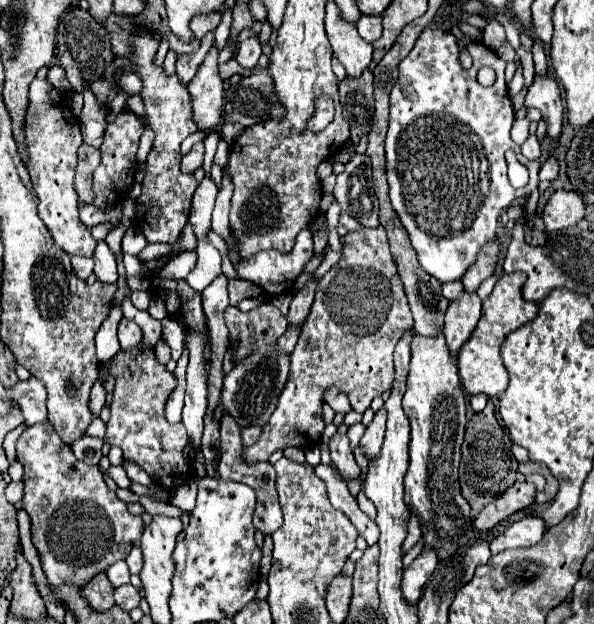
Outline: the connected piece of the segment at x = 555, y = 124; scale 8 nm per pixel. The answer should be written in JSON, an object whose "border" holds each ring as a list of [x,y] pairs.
{"border":[[[535,74],[535,80],[527,90],[524,106],[541,110],[543,120],[547,122],[549,136],[559,136],[561,134],[563,104],[561,104],[561,90],[559,90],[559,84],[557,84],[555,76]]]}

